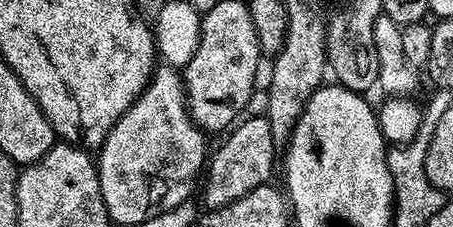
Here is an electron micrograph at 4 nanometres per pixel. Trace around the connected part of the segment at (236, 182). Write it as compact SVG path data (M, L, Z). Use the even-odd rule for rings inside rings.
M242 118L225 137L225 144L214 155L212 152L211 162L207 167L209 180L205 183L205 203L209 209L226 207L257 187L266 186L272 180L269 178L273 175L273 158L276 155L278 158L279 155L279 149L271 137L268 118Z

